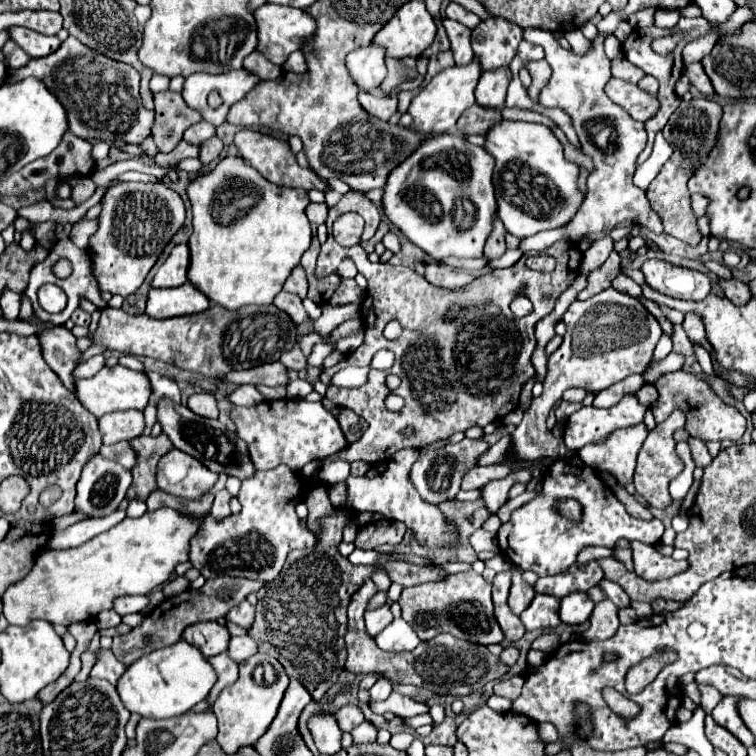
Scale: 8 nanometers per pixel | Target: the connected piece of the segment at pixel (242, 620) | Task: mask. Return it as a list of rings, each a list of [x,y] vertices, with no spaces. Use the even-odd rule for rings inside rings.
[[[243,601],[241,605],[237,605],[237,607],[233,607],[229,611],[229,617],[227,619],[233,621],[233,623],[237,623],[243,629],[249,629],[253,625],[253,619],[255,619],[255,607],[249,605],[247,601]]]

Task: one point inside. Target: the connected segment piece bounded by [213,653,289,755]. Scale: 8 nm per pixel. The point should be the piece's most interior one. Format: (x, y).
(244, 710)

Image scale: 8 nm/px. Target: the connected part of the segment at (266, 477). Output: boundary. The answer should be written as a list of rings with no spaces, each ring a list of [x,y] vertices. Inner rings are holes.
[[[279,465],[275,469],[256,470],[251,477],[243,481],[237,499],[241,504],[241,513],[225,517],[225,521],[215,521],[211,515],[203,521],[203,529],[199,529],[199,537],[191,543],[189,549],[189,561],[201,571],[205,579],[215,579],[221,575],[231,577],[247,577],[247,579],[259,579],[259,581],[273,581],[291,549],[303,549],[315,545],[315,535],[301,529],[299,517],[295,515],[295,505],[301,503],[307,495],[307,481],[293,473],[287,465]]]

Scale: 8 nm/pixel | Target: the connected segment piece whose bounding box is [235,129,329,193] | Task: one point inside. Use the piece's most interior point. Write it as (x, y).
(273, 158)

